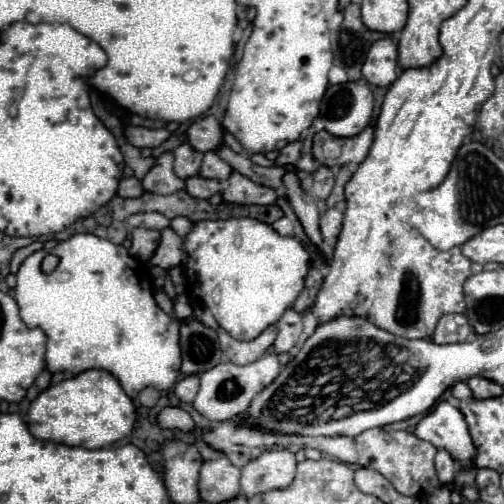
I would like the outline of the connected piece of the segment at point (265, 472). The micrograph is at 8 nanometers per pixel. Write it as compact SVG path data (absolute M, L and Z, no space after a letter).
M274 450L264 452L256 460L250 460L242 468L242 494L246 498L252 498L256 494L276 490L276 488L288 488L296 474L296 458L292 452L286 450Z

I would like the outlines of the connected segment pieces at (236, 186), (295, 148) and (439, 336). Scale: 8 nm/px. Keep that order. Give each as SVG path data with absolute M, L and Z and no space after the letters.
M232 172L228 178L228 186L222 192L222 200L228 204L274 204L276 192L272 188L254 184L250 178L242 176L240 172Z
M294 140L290 144L286 144L282 150L280 150L280 156L276 160L276 164L294 164L296 160L300 158L300 140Z
M446 314L440 318L432 340L436 344L454 344L454 342L466 342L470 334L472 328L464 318L464 314Z

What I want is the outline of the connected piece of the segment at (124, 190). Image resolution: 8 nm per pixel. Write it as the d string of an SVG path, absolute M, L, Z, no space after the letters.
M134 176L120 180L118 196L122 196L122 198L138 198L138 196L142 196L142 192L144 192L144 188Z

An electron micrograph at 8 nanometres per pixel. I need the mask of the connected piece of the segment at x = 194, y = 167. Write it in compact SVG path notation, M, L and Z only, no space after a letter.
M188 142L180 144L176 150L174 150L174 172L176 176L180 178L192 178L200 172L200 164L202 164L202 152L194 150Z

